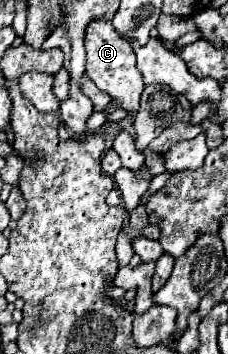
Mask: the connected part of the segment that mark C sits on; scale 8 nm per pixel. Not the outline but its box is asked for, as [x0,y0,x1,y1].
[85,21,143,115]

